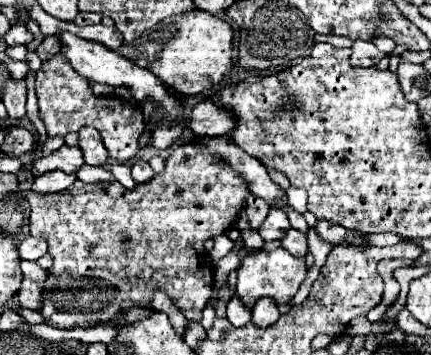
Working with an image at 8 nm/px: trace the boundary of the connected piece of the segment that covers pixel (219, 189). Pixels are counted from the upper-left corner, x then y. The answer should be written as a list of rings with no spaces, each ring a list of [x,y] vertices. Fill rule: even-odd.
[[[179,145],[175,147],[173,155],[165,161],[165,169],[163,173],[155,173],[151,177],[151,181],[147,183],[139,183],[135,185],[133,189],[125,189],[121,183],[113,181],[113,183],[101,183],[101,185],[95,185],[95,187],[83,187],[81,193],[71,193],[71,191],[57,191],[57,193],[29,193],[27,195],[27,201],[31,205],[31,217],[29,217],[29,229],[31,229],[31,235],[33,237],[43,237],[47,239],[47,243],[83,243],[83,255],[87,255],[87,263],[107,263],[107,283],[105,283],[105,289],[97,289],[97,291],[81,291],[81,293],[75,293],[75,295],[67,295],[67,299],[63,299],[63,295],[51,295],[51,291],[43,291],[41,293],[41,315],[45,317],[45,323],[51,323],[51,325],[57,325],[61,329],[69,329],[73,325],[79,325],[79,327],[97,327],[97,325],[103,325],[103,323],[109,323],[109,321],[115,321],[119,315],[125,315],[125,311],[129,311],[131,307],[145,307],[151,297],[157,293],[157,291],[163,291],[171,297],[171,301],[183,311],[183,315],[191,321],[201,321],[201,313],[211,297],[211,291],[213,291],[213,283],[215,283],[215,277],[213,277],[213,263],[211,263],[211,257],[209,253],[205,251],[205,241],[207,239],[213,239],[215,235],[221,235],[221,233],[227,233],[233,223],[237,221],[239,213],[243,211],[245,207],[245,201],[251,193],[247,191],[243,179],[239,179],[231,167],[227,167],[219,157],[215,155],[207,155],[207,151],[195,147],[195,145]]]

